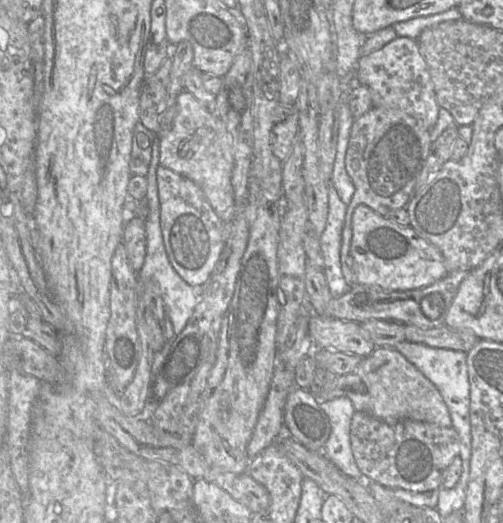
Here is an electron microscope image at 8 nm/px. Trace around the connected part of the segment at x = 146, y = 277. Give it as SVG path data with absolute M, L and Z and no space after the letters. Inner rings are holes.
M154 141L152 149L152 160L148 172L145 176L147 179L146 201L148 203L149 213L144 220L146 234L146 256L142 269L138 272L140 283L146 288L160 294L166 304L168 318L171 321L175 334L180 333L193 315L200 297L203 295L203 288L196 290L193 286L186 283L172 267L165 250L163 235L160 226L160 210L158 200L158 190L155 183L155 173L159 162L159 143Z

